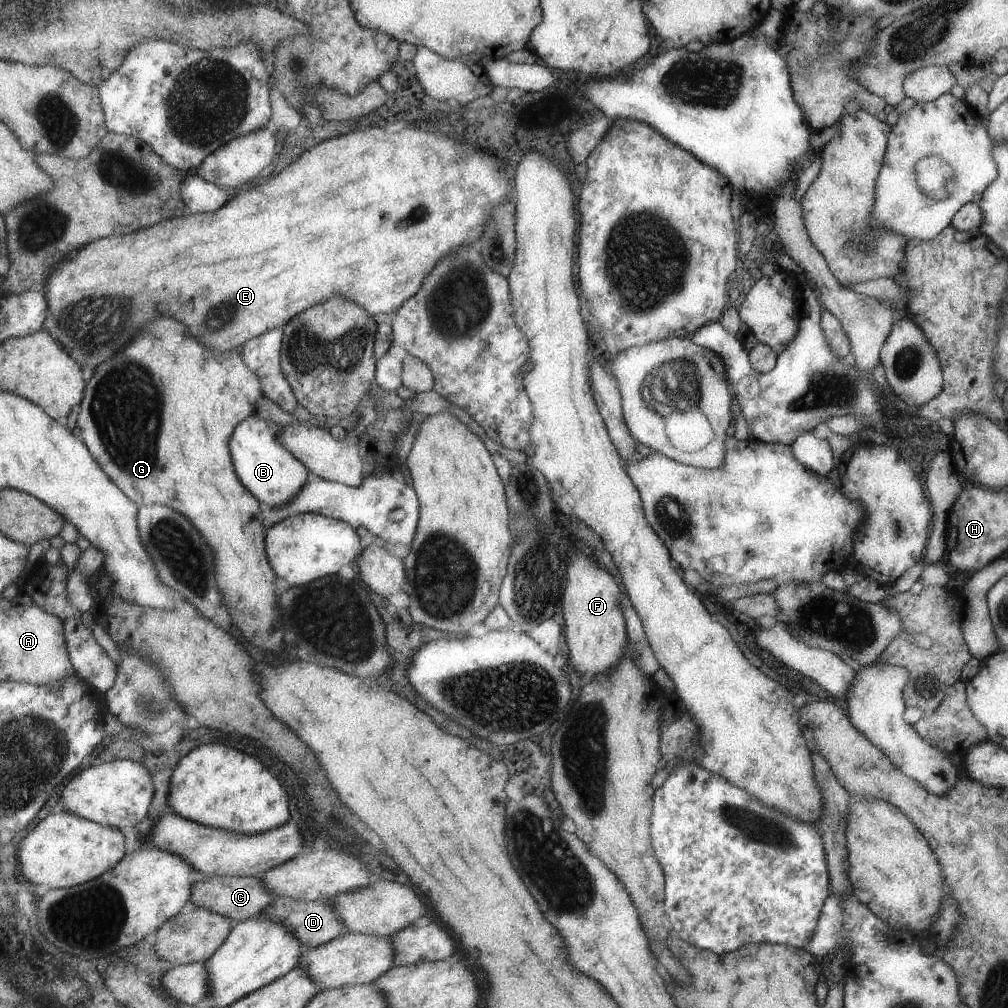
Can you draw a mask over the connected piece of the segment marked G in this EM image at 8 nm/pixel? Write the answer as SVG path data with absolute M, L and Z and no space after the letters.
M159 318L157 326L150 325L151 322L143 324L143 334L123 354L99 365L86 383L78 418L81 438L103 470L140 508L167 504L193 520L214 552L216 579L227 606L226 623L239 626L255 646L281 652L285 628L279 624L275 594L279 576L266 551L263 504L243 486L230 449L235 429L254 414L255 405L264 396L260 378L247 366L241 349L226 353L210 349L189 336L187 326L173 318Z

